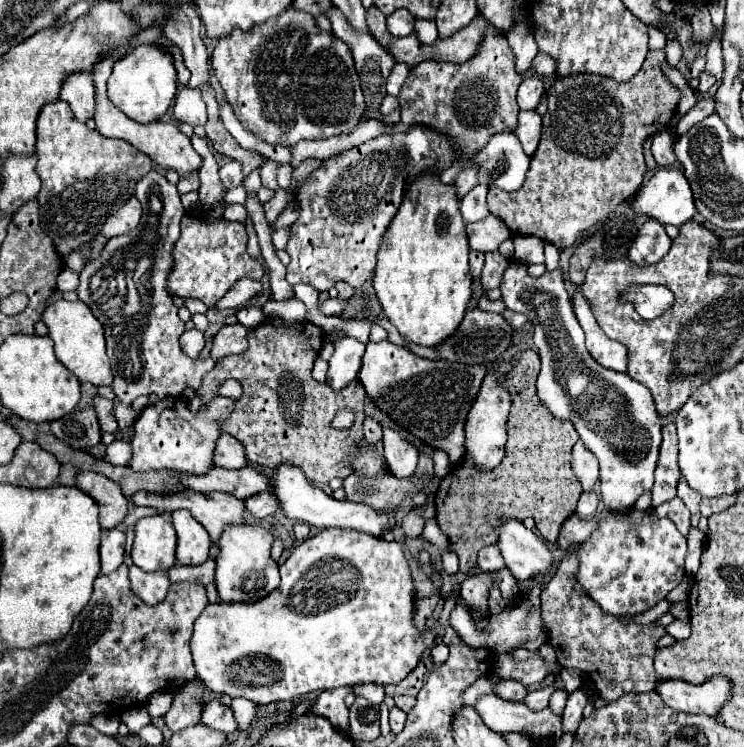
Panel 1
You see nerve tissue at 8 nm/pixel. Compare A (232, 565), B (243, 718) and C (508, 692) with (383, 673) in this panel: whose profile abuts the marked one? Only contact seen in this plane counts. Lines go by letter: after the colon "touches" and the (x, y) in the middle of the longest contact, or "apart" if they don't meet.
A: touches (258, 599)
B: touches (245, 698)
C: apart

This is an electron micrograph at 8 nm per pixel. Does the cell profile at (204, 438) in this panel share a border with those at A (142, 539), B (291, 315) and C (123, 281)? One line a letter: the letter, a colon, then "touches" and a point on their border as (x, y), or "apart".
A: apart
B: apart
C: touches (171, 395)

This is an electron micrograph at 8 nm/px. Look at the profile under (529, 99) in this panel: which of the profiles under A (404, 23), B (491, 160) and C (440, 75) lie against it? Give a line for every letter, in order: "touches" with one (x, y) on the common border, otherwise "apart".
A: apart
B: apart
C: touches (516, 93)

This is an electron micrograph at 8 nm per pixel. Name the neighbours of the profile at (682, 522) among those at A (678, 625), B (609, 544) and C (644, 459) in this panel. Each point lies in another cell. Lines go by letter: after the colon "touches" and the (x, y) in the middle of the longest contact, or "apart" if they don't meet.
A: apart
B: touches (670, 520)
C: apart

